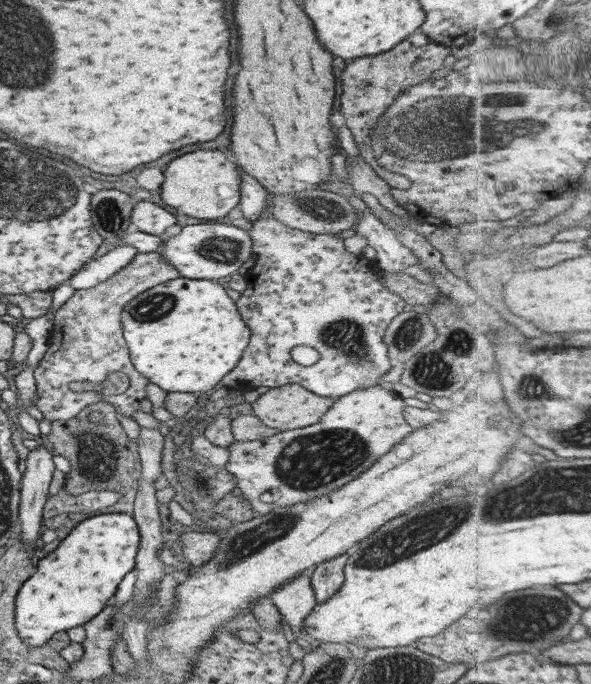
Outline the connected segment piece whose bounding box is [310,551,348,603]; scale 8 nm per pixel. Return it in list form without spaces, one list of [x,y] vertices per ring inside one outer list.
[[[346,551],[331,560],[320,562],[312,568],[310,585],[317,603],[327,600],[335,594],[344,582],[342,568],[348,561]]]

